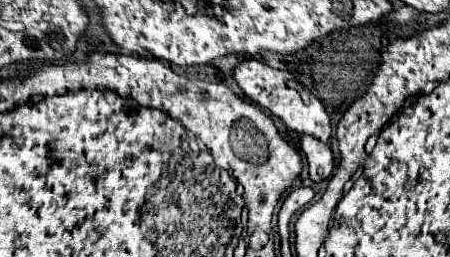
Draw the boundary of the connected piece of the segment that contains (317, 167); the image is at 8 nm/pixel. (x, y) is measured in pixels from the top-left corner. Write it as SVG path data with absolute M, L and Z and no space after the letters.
M300 136L300 146L308 158L308 170L312 182L322 182L332 176L334 170L334 156L328 144L312 138L312 136Z

